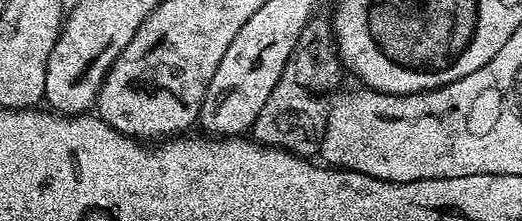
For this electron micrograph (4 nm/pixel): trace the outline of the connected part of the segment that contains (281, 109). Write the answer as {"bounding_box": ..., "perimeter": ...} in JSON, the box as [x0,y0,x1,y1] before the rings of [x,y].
{"bounding_box":[251,16,343,158],"perimeter":[[[313,16],[302,29],[298,42],[286,61],[281,79],[269,94],[251,129],[252,137],[260,145],[281,147],[299,157],[311,158],[318,151],[327,127],[329,95],[334,93],[343,73],[334,43],[334,29],[330,19]]]}

